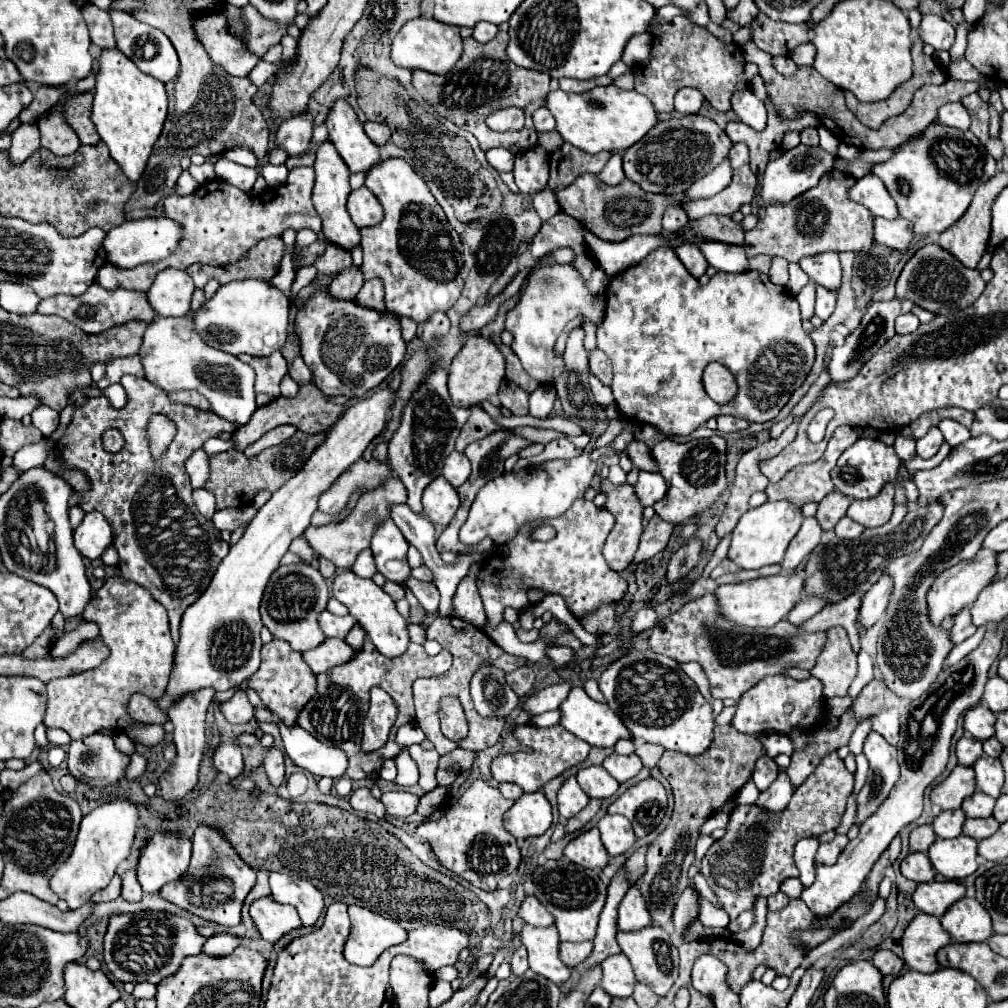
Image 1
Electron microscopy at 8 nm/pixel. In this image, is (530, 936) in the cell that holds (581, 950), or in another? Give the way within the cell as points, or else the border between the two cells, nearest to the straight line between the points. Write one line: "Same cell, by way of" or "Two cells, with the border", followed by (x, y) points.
Two cells, with the border (562, 941), (560, 943), (559, 950), (560, 959), (563, 961), (563, 964), (566, 964), (567, 966), (569, 966), (569, 968), (572, 969)

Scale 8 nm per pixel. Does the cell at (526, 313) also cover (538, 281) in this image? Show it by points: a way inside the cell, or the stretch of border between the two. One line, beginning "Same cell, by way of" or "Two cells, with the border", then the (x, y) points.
Same cell, by way of (538, 298)

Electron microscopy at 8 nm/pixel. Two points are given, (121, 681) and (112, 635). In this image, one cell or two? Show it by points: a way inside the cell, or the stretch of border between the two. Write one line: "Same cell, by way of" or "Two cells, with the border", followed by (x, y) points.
Same cell, by way of (121, 658)

